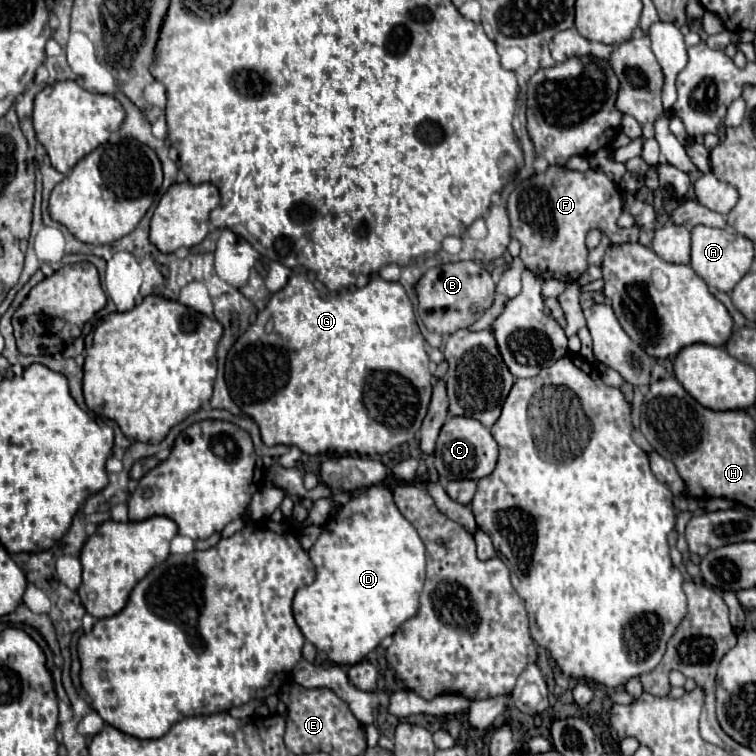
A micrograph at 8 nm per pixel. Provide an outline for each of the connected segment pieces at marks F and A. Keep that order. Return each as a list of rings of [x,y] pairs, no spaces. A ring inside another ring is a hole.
[[[549,165],[543,173],[535,173],[529,179],[521,181],[515,191],[507,199],[507,213],[511,221],[511,237],[521,243],[521,259],[529,271],[535,275],[547,279],[555,277],[559,281],[577,281],[581,273],[587,269],[587,247],[585,247],[585,235],[589,229],[599,227],[611,243],[635,243],[639,237],[637,227],[621,229],[617,227],[617,219],[623,211],[623,195],[619,187],[601,171],[573,171],[559,165]]]
[[[697,225],[691,231],[691,263],[689,265],[715,291],[729,293],[739,283],[739,279],[743,279],[743,275],[751,269],[753,257],[755,257],[753,243],[743,235],[735,235],[729,231],[719,231],[703,225]]]

